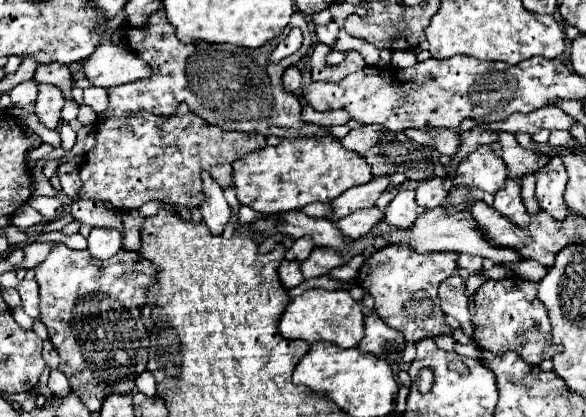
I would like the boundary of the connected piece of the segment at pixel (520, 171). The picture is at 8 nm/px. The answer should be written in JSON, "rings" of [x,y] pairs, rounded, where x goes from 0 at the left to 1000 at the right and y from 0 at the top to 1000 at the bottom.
{"rings":[[[855,321],[852,341],[858,350],[858,384],[869,403],[869,422],[889,436],[903,417],[916,417],[923,403],[937,393],[937,369],[916,369],[910,360],[896,360],[882,345],[875,321]]]}

